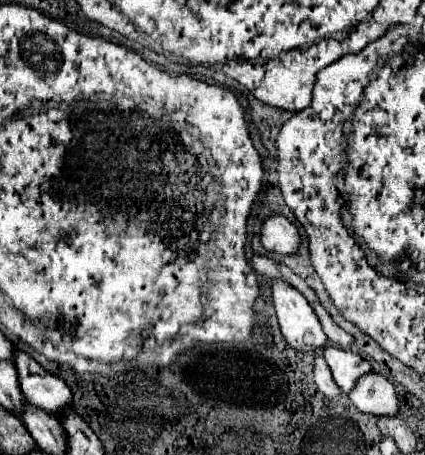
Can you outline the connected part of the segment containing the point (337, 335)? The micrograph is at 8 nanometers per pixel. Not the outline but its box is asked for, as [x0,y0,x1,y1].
[316,306,354,348]

